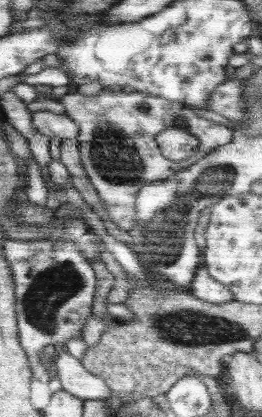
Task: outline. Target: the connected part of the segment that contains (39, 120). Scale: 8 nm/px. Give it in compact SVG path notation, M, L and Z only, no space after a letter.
M38 111L31 115L31 123L34 130L48 139L59 137L61 139L78 138L78 125L65 114L56 115L50 111Z

